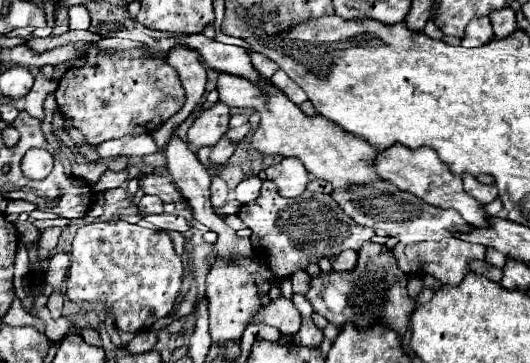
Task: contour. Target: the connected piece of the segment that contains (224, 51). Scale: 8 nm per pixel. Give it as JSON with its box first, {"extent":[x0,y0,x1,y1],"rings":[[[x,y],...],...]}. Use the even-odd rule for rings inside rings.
{"extent":[183,33,261,85],"rings":[[[203,33],[183,35],[183,41],[187,41],[187,47],[191,47],[193,51],[201,55],[201,59],[209,65],[209,69],[215,69],[217,73],[245,77],[253,81],[255,85],[261,83],[261,75],[251,65],[249,51],[245,47],[225,45],[225,43],[215,41],[215,37],[207,37]]]}

